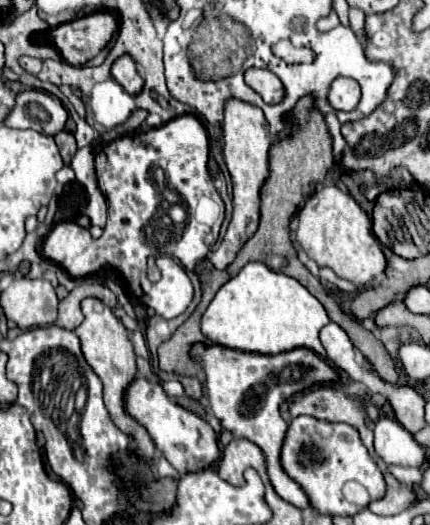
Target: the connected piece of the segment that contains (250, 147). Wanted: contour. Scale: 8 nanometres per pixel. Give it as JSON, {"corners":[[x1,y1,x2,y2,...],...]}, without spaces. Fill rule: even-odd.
{"corners":[[227,99,225,101,225,117,223,117,223,157,227,163,227,169,233,179,233,217,227,227,227,235,217,251,211,253,211,263,217,269,225,269,237,255,237,251,243,247,243,243,257,231,259,225,259,189,263,181,269,175,269,161,267,151,271,147,271,135,267,121,255,105,249,105,241,99]]}

